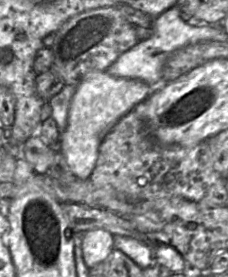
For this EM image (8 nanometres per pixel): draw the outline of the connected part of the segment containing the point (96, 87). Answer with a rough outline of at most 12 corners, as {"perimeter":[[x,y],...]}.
{"perimeter":[[91,72],[77,85],[60,152],[89,179],[100,143],[151,93]]}

